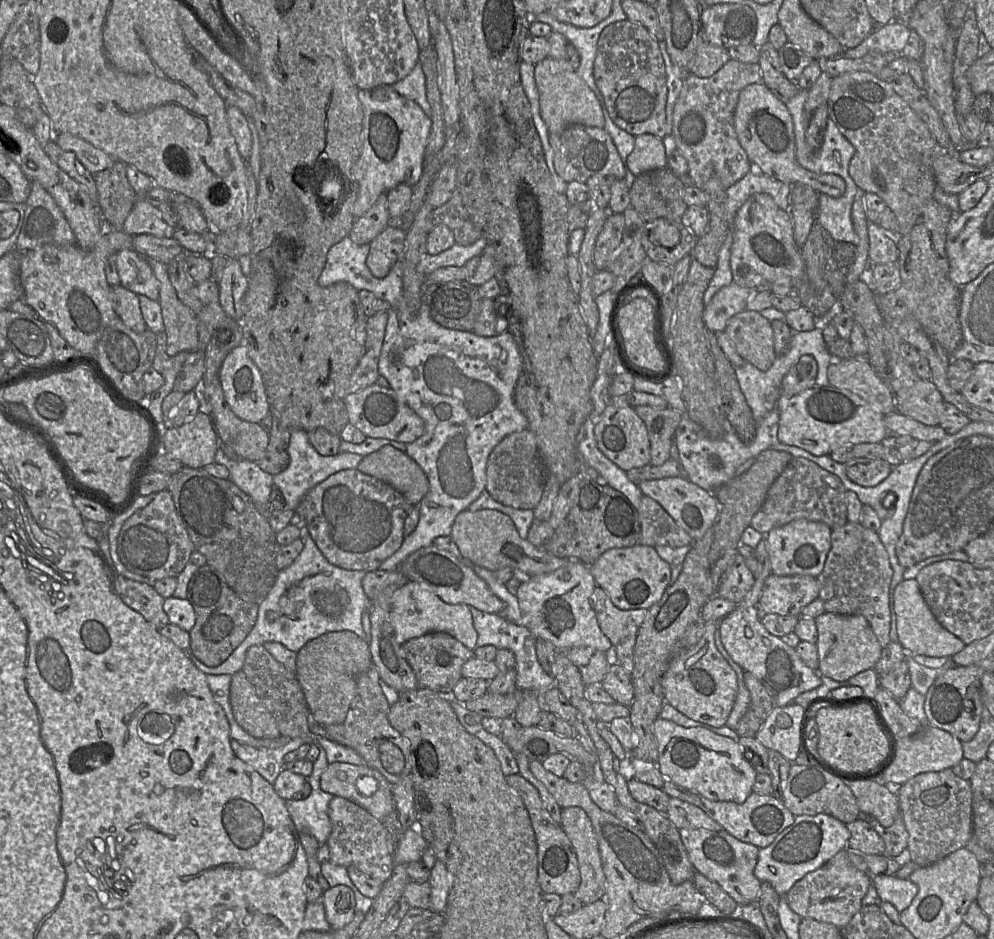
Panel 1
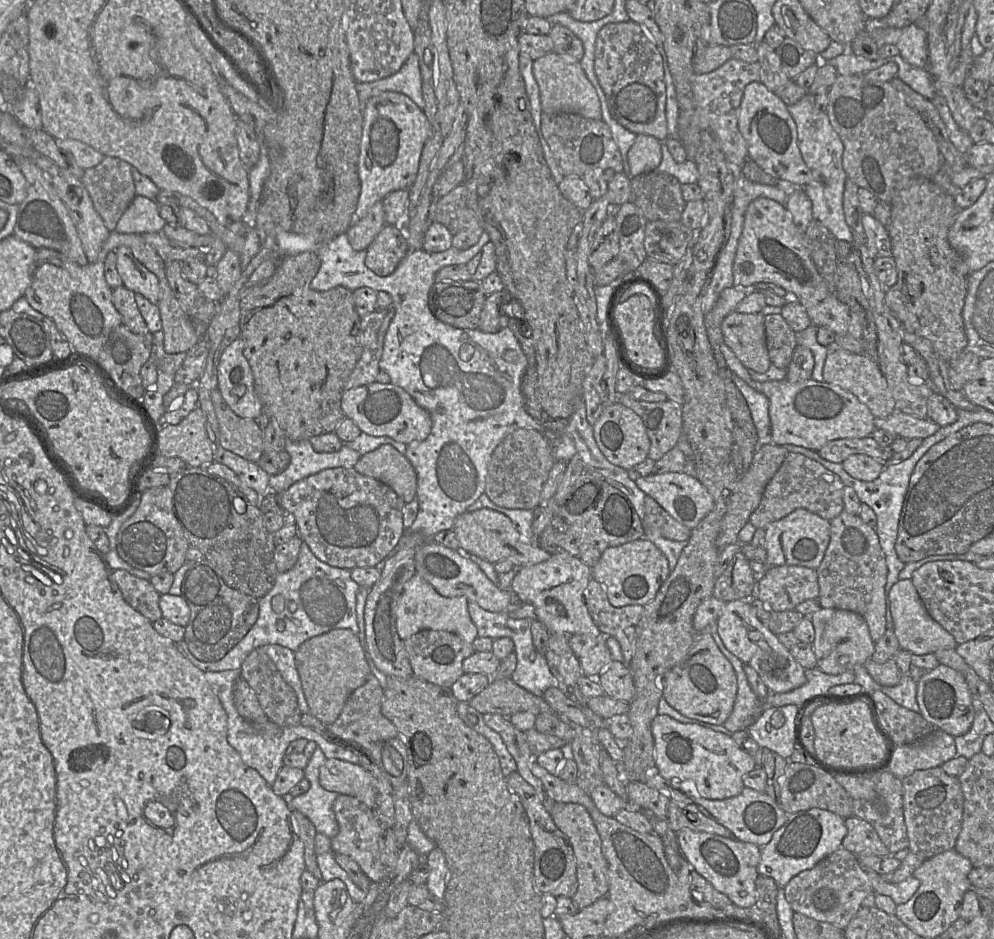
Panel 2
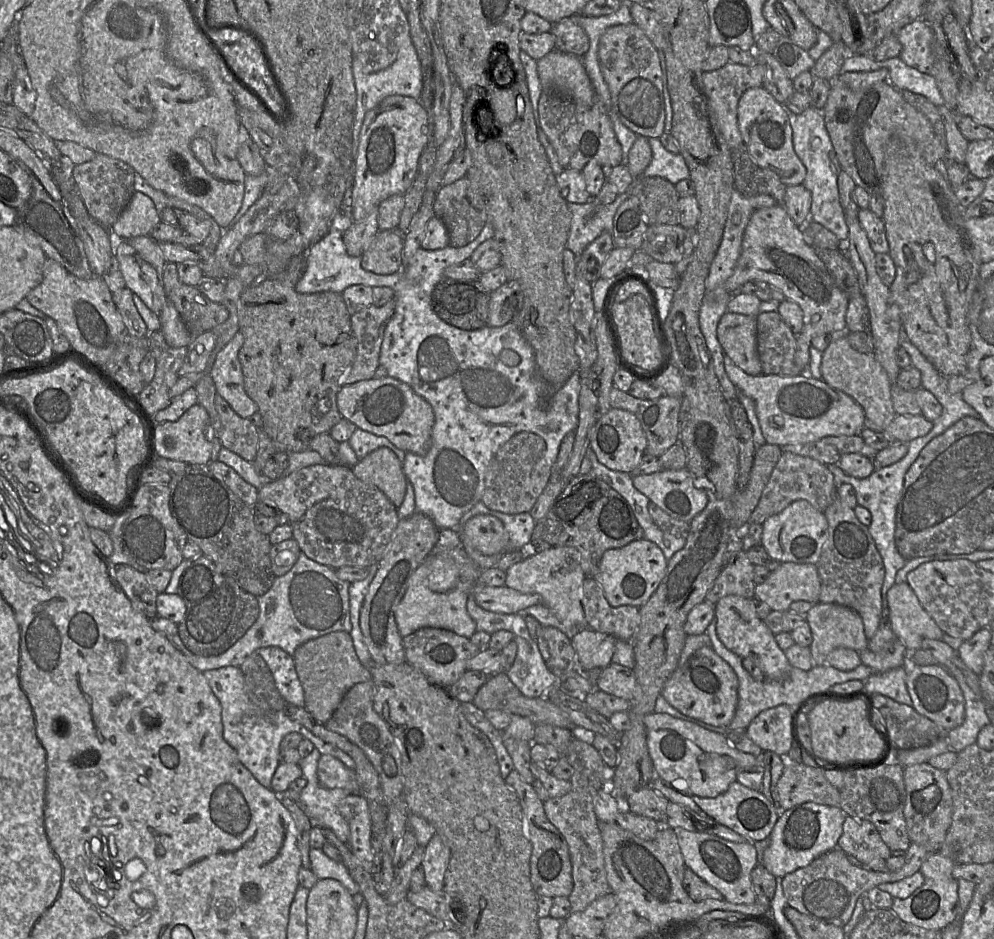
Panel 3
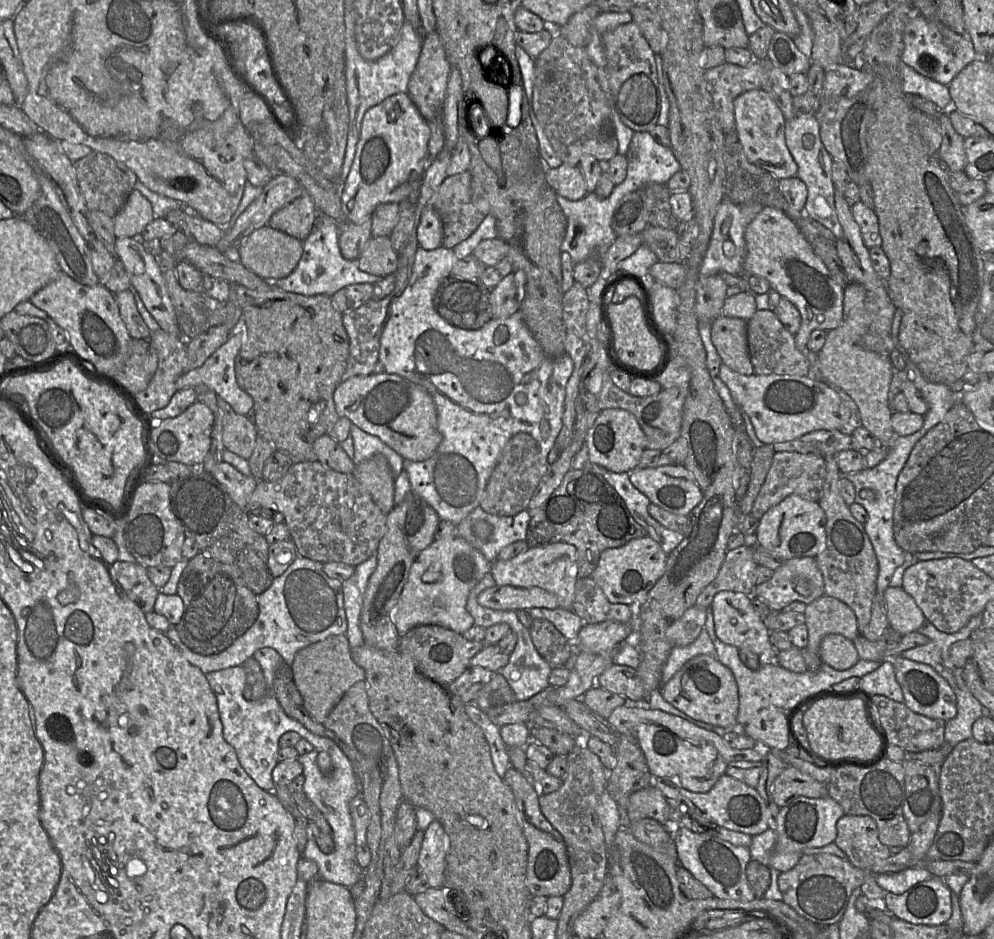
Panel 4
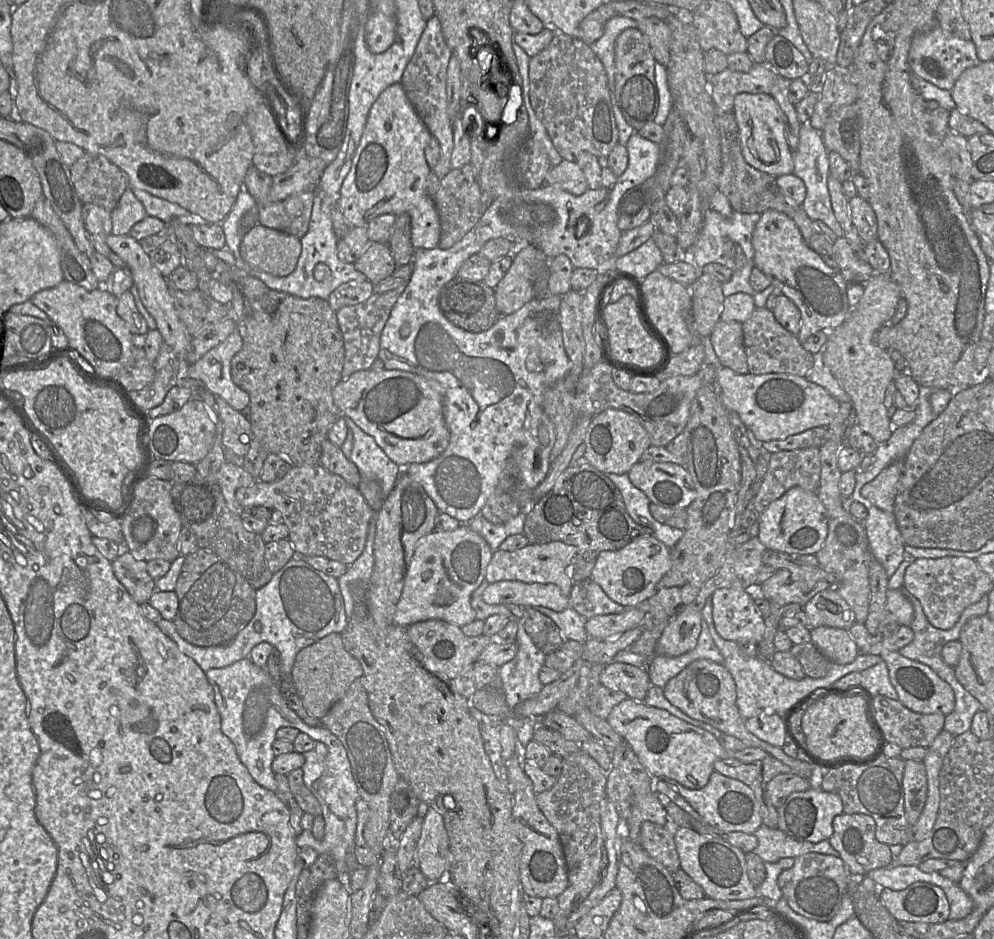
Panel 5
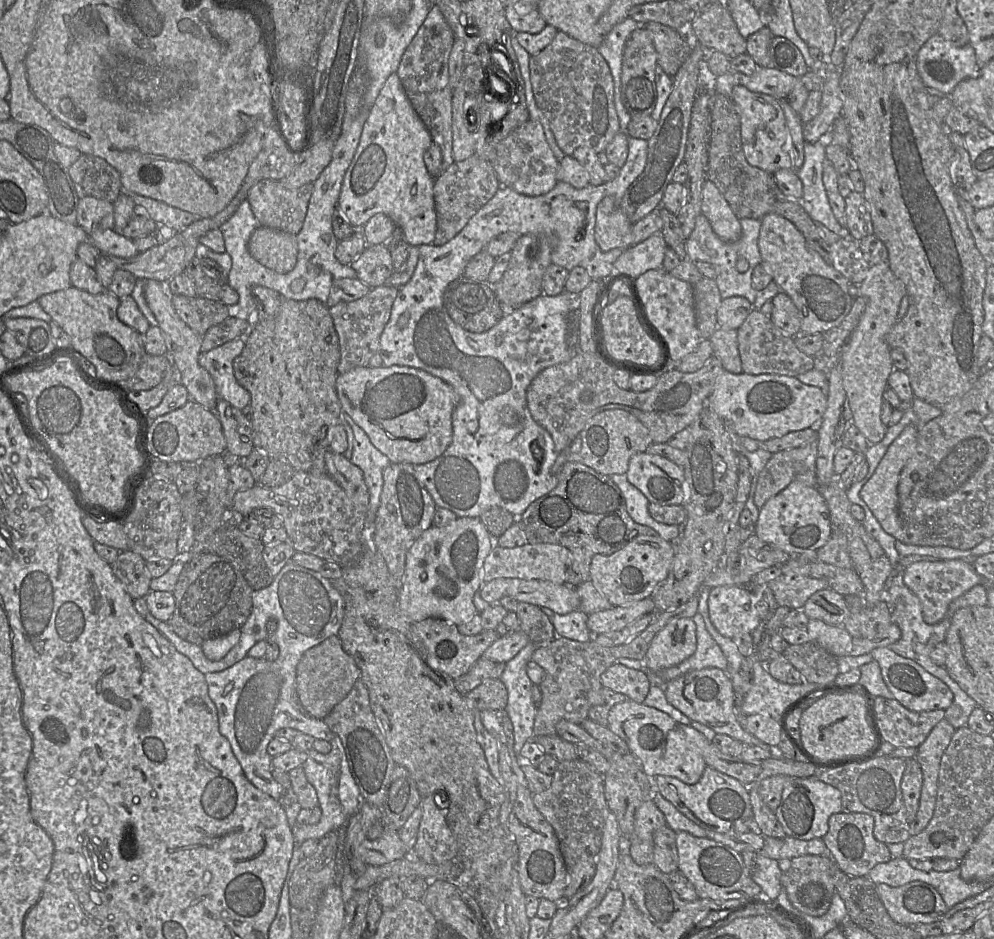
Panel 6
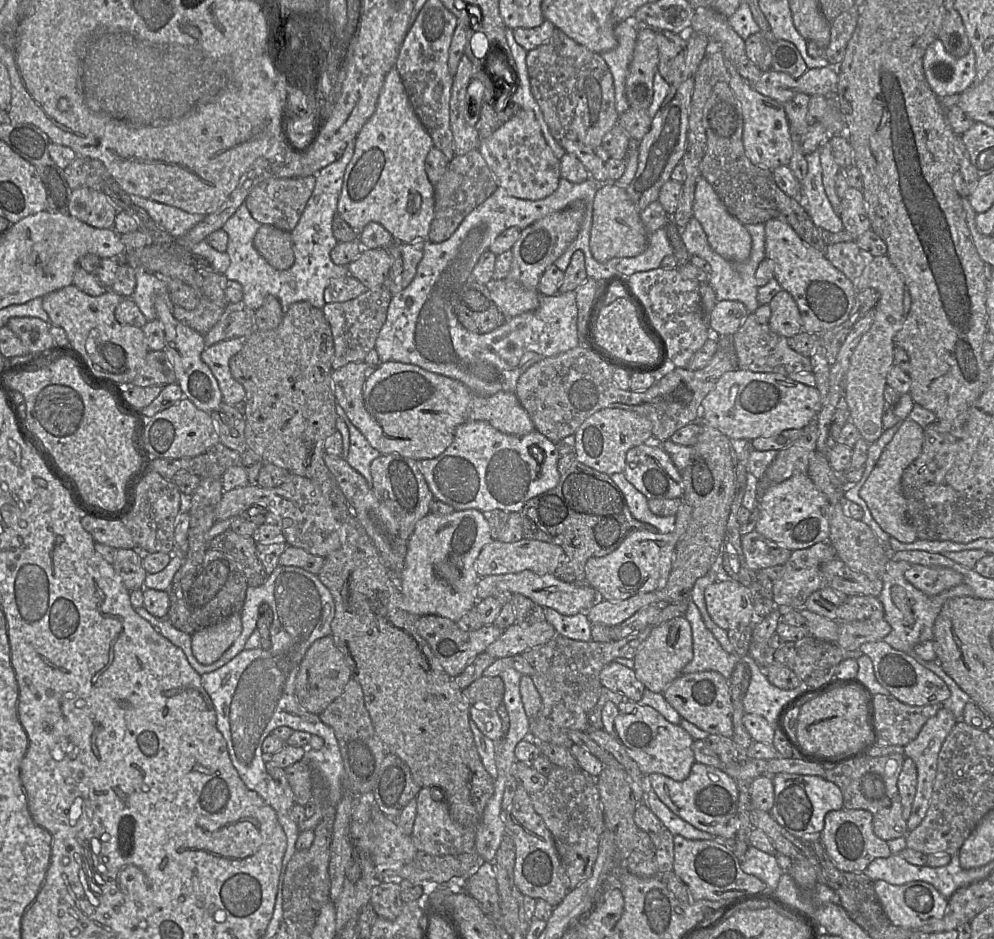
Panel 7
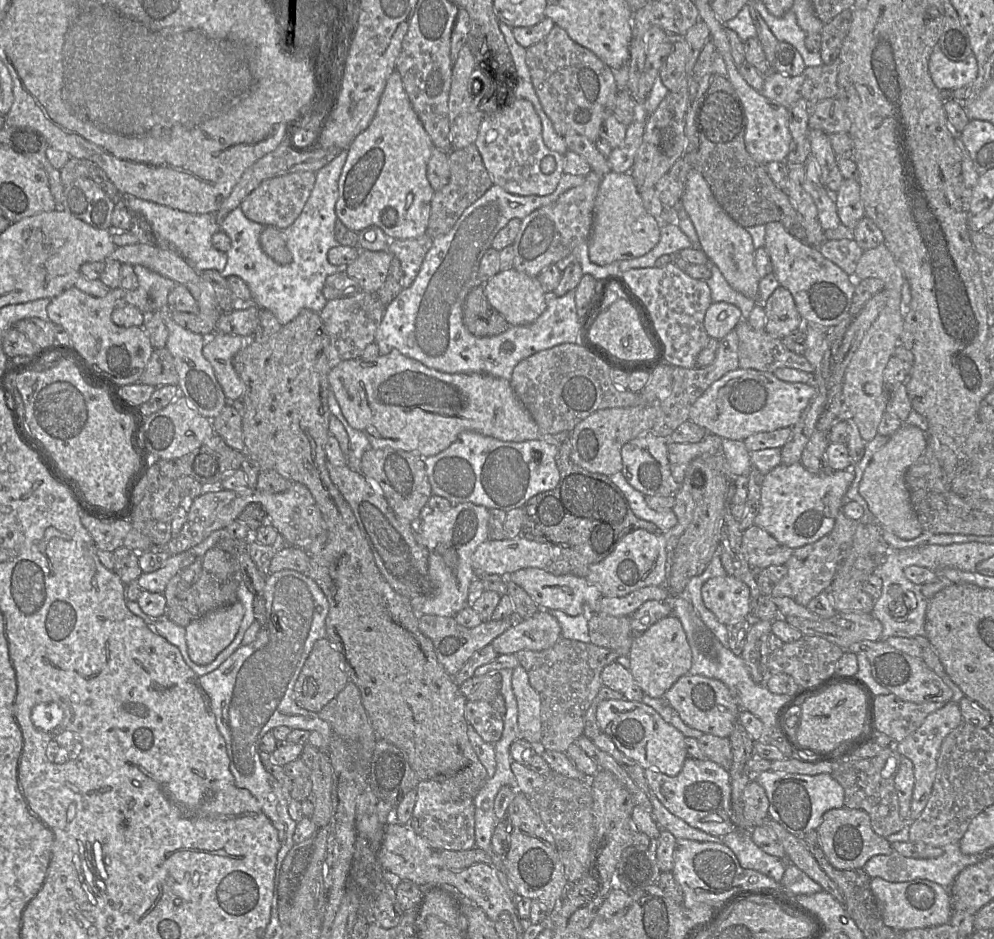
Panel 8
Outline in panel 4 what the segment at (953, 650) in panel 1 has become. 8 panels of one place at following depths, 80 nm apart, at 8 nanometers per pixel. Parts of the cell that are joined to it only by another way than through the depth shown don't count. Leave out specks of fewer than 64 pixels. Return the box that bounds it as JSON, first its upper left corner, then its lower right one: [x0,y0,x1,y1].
[884,587,926,636]

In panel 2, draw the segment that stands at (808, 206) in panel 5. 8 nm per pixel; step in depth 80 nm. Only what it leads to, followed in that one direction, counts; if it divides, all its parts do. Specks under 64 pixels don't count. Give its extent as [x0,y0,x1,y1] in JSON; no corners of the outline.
[787,92,853,243]

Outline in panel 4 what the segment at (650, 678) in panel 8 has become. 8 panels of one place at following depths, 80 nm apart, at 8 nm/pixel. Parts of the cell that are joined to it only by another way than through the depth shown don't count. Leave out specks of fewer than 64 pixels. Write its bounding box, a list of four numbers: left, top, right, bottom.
[666,606,707,646]

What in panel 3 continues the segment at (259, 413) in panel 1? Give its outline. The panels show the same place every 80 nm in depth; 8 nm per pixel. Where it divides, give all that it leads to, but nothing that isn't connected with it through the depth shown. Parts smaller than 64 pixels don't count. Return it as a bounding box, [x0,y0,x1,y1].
[209,331,258,419]

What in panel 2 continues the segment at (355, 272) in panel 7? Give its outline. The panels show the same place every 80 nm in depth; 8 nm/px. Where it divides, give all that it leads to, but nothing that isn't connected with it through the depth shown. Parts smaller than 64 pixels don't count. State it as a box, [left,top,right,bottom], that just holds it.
[366,224,410,276]

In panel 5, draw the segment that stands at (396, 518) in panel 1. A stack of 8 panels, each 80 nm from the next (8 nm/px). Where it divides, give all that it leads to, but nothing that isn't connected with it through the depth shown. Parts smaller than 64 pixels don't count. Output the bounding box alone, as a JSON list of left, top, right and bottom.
[235,465,376,566]

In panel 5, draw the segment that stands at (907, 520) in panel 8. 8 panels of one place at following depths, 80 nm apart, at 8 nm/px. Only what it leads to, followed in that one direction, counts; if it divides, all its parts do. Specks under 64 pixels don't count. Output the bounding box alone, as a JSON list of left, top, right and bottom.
[860,461,904,513]

